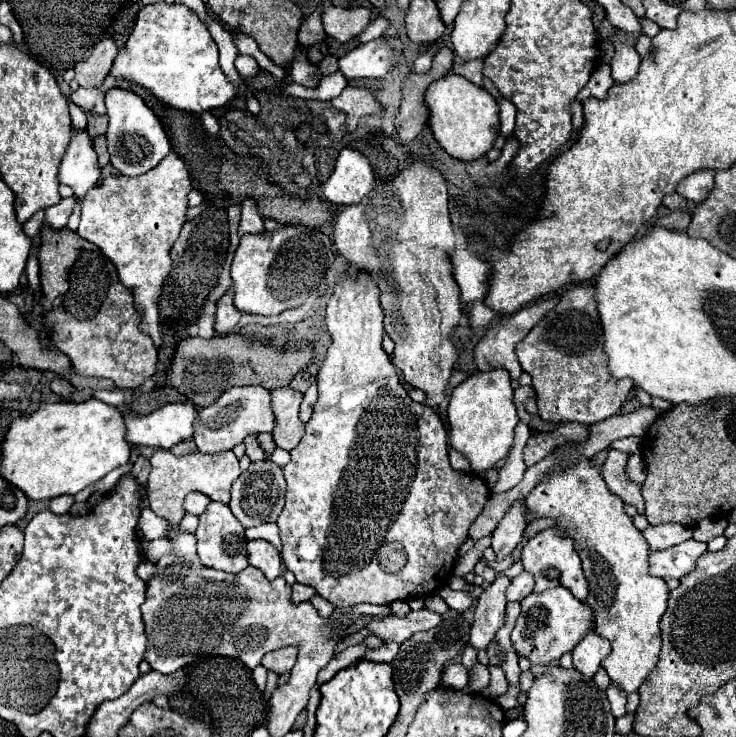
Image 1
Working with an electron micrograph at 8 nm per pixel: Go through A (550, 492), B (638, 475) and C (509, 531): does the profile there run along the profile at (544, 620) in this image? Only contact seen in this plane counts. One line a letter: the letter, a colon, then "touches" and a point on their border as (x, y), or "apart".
A: touches (592, 613)
B: apart
C: apart

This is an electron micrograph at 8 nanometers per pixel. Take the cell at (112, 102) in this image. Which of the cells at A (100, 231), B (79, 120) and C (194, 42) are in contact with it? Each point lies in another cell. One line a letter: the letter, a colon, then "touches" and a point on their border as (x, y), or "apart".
A: touches (147, 170)
B: apart
C: touches (103, 98)

